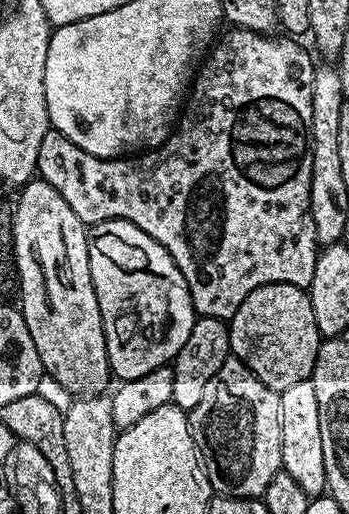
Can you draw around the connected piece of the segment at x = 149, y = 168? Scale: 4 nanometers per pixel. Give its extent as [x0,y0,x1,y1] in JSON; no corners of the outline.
[37,27,320,321]

